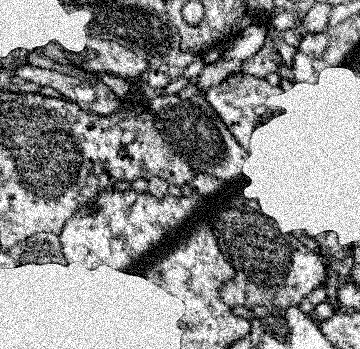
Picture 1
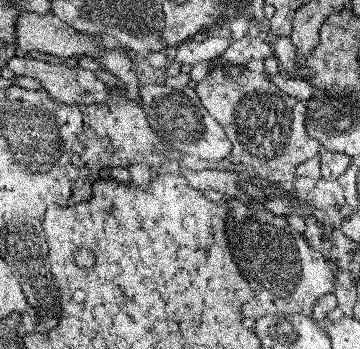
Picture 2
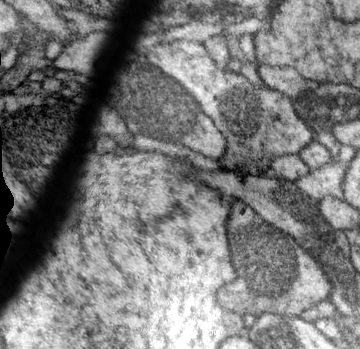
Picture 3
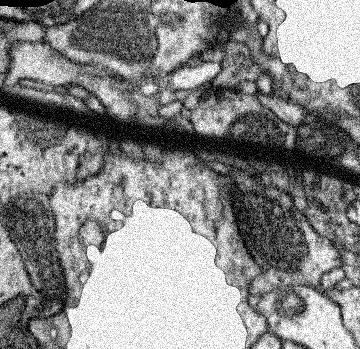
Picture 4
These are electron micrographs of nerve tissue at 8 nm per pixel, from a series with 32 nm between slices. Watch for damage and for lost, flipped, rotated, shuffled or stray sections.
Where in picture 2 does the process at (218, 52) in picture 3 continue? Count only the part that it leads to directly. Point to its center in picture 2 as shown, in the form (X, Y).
(242, 52)

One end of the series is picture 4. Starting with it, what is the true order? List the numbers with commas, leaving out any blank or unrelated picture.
4, 2, 1, 3

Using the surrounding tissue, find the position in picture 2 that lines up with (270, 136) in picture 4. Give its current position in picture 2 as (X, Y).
(278, 110)

